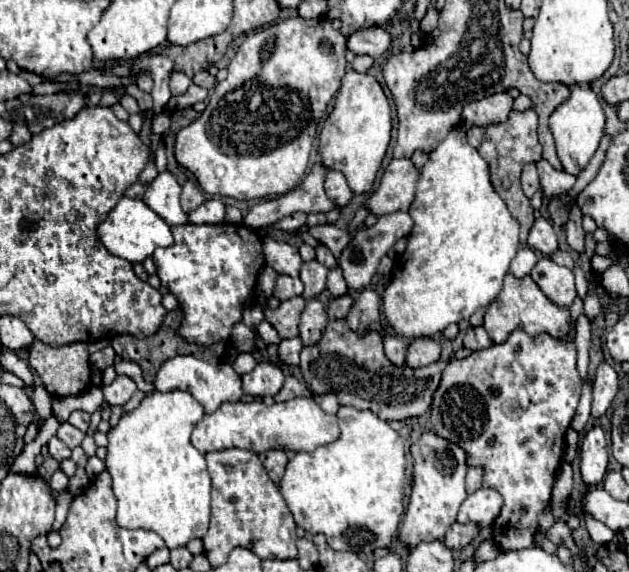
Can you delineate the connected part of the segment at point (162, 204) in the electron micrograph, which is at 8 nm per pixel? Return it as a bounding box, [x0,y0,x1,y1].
[144,170,188,224]

